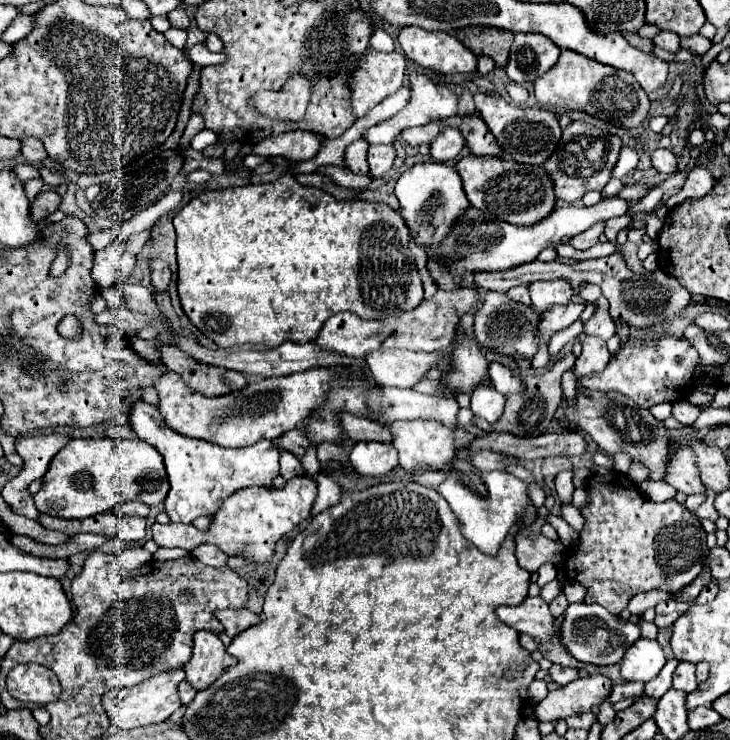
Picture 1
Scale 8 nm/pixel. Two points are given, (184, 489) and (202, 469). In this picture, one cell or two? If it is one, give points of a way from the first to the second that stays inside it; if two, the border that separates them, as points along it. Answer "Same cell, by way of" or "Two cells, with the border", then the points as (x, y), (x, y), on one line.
Same cell, by way of (193, 479)

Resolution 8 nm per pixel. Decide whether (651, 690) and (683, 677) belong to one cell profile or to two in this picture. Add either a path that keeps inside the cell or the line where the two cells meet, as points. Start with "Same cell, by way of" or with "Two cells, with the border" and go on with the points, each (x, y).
Two cells, with the border (673, 687), (673, 675), (676, 671), (676, 668), (678, 667), (678, 664), (680, 664), (682, 660)

